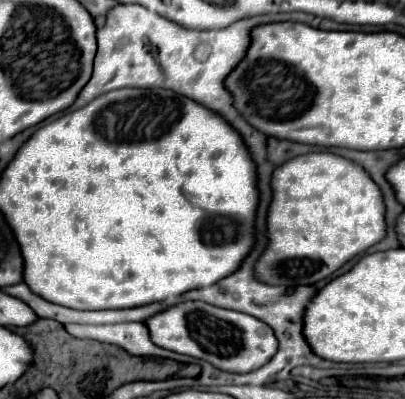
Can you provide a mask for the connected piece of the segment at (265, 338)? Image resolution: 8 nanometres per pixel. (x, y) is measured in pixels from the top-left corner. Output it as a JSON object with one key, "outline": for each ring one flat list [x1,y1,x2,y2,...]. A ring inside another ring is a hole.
{"outline":[[183,301,169,307,163,313,157,313,145,321,151,333,151,341,163,349,191,355,203,359,213,367,229,373,251,373,263,367,277,353,277,337,273,329,263,321,221,307,213,307,201,301]]}

